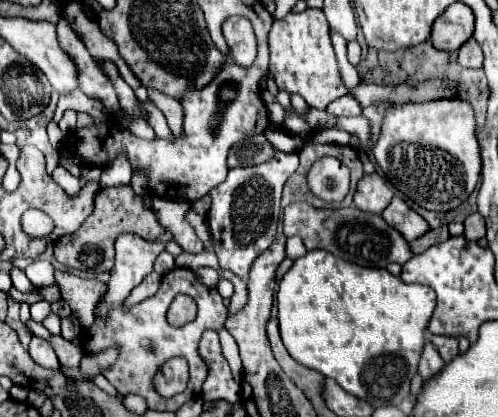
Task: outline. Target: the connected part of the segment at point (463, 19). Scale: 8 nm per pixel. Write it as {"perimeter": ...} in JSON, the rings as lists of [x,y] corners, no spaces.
{"perimeter":[[[453,2],[433,24],[431,42],[437,50],[457,52],[471,38],[473,24],[473,10],[463,2]]]}

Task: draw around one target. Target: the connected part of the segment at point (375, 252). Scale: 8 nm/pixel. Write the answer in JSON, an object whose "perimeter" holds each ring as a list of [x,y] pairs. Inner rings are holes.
{"perimeter":[[[307,202],[289,204],[283,210],[283,232],[287,236],[301,236],[307,250],[323,248],[333,256],[355,262],[359,266],[385,268],[391,262],[405,264],[413,256],[407,240],[393,226],[389,226],[381,216],[357,210],[355,206],[339,210],[319,210]]]}

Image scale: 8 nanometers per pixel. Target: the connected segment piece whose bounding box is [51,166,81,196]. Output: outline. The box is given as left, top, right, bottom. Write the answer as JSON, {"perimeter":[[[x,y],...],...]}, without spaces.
{"perimeter":[[[57,166],[51,174],[51,178],[69,194],[69,196],[75,196],[79,190],[81,190],[81,184],[79,184],[79,178],[75,178],[73,174],[69,174],[65,168]]]}

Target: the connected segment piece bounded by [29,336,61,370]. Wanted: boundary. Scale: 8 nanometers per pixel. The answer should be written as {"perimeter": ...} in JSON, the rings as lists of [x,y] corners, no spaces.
{"perimeter":[[[33,336],[31,346],[29,346],[29,354],[31,354],[31,358],[39,366],[45,366],[45,368],[51,368],[51,370],[61,368],[59,366],[59,360],[57,360],[57,354],[55,354],[55,350],[51,348],[51,344],[47,340],[41,340],[41,338],[35,338]]]}

